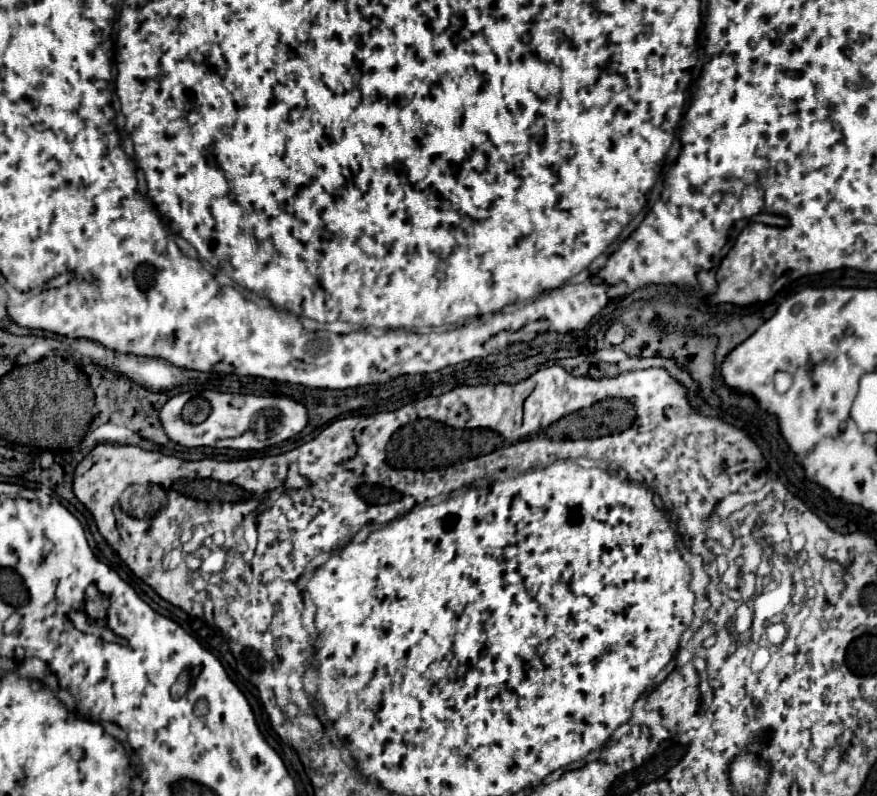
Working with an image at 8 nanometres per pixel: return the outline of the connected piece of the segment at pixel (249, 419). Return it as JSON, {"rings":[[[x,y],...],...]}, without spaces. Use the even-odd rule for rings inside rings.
{"rings":[[[203,391],[201,393],[203,399],[207,399],[211,403],[211,413],[209,417],[199,423],[187,423],[181,417],[181,411],[187,403],[187,397],[191,397],[191,393],[179,393],[175,397],[171,397],[161,413],[159,419],[169,435],[169,439],[173,439],[175,443],[183,445],[183,447],[201,447],[201,445],[209,445],[209,447],[229,447],[229,449],[241,449],[241,451],[249,451],[249,449],[263,449],[281,441],[287,441],[289,437],[297,435],[305,425],[307,425],[307,409],[293,401],[291,397],[257,397],[257,395],[243,395],[243,393],[221,393],[221,391]]]}

